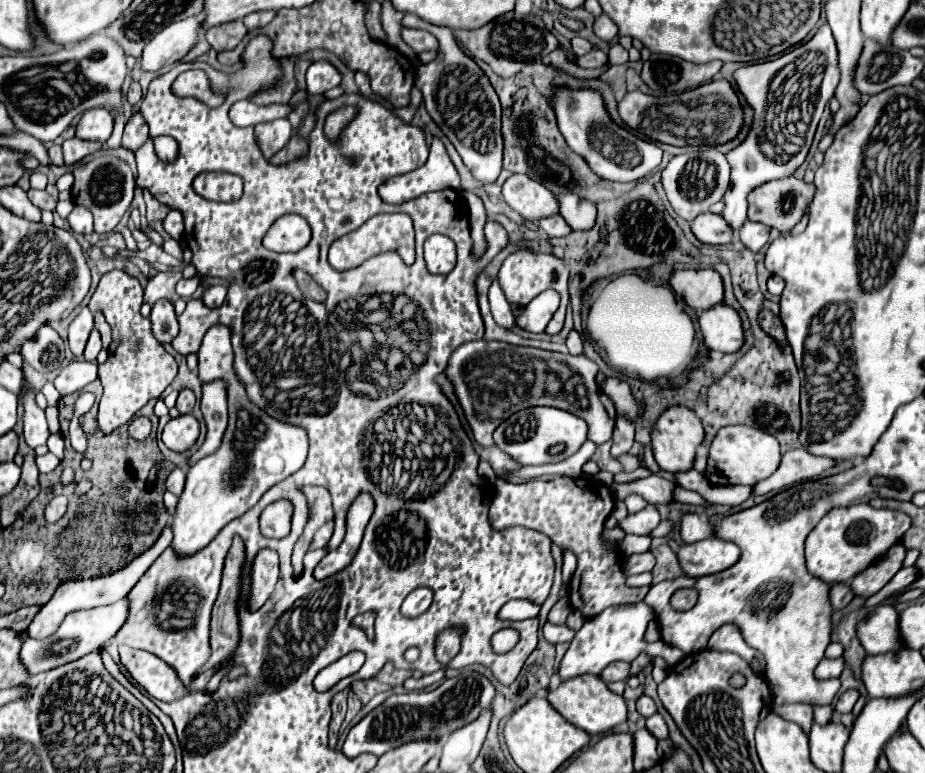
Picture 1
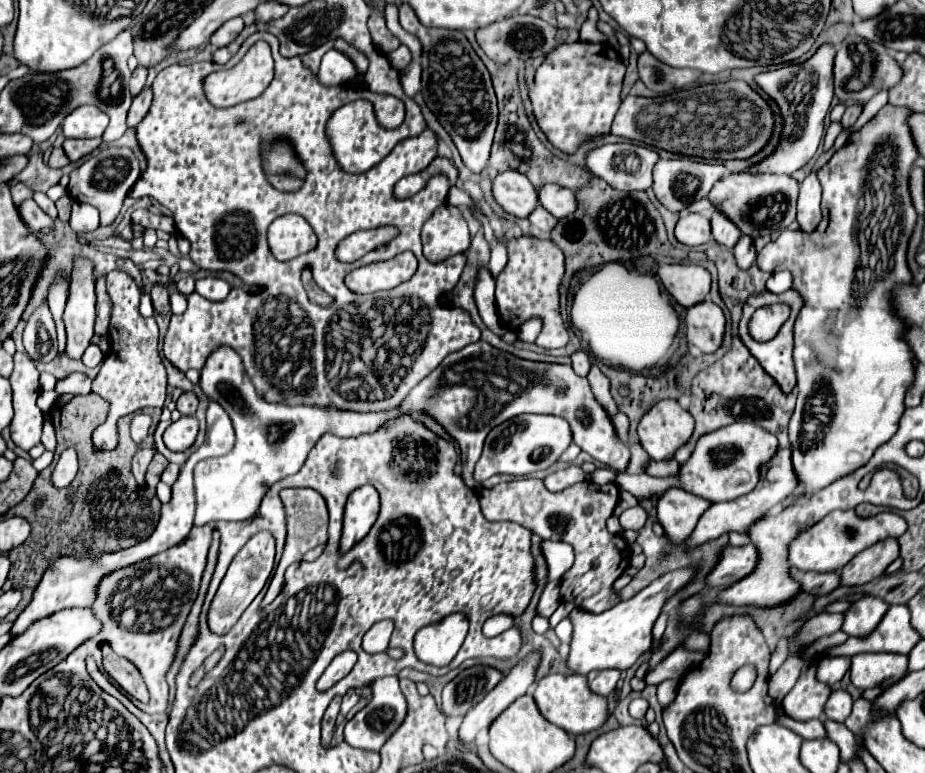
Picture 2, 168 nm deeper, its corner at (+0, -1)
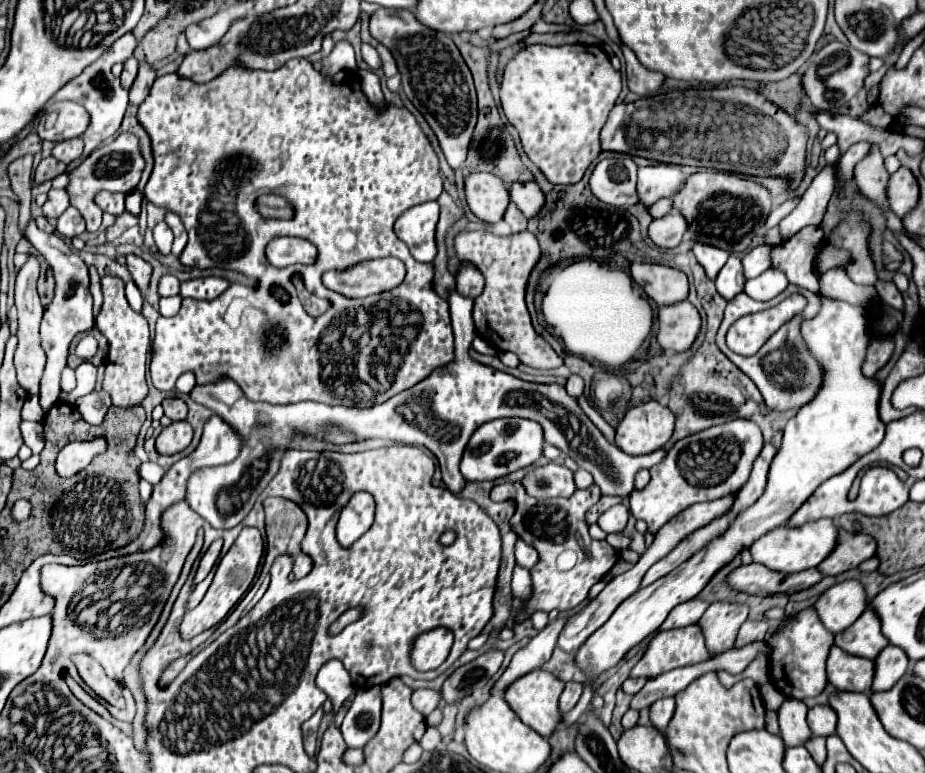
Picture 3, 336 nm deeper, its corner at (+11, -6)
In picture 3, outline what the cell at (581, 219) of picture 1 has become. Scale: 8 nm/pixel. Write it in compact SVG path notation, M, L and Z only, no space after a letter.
M536 182L512 184L510 200L520 208L526 218L532 218L532 214L540 214L540 210L544 208L544 192Z

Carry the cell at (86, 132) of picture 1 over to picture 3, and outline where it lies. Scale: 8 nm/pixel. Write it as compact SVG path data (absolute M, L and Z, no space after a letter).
M54 102L46 108L36 132L42 140L72 140L80 138L90 126L88 112L74 102Z

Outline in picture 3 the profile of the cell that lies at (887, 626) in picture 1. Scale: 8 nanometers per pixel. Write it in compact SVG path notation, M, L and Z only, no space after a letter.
M848 580L828 588L818 598L814 608L822 624L832 634L840 634L852 626L852 622L856 622L856 618L860 618L860 614L868 608L868 598L864 586L858 580Z

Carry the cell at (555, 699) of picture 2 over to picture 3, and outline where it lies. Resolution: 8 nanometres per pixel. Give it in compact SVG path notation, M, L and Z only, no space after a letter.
M532 670L528 672L524 678L518 678L516 682L512 682L504 694L506 702L510 704L510 708L522 718L524 724L528 724L530 728L534 728L540 736L550 738L550 734L560 726L562 722L562 714L560 714L560 694L564 692L564 682L558 680L554 674L546 672L546 670Z

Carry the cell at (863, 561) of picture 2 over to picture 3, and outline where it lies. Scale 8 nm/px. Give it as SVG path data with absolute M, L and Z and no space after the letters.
M842 528L834 552L818 566L824 576L838 576L842 572L858 568L864 560L876 556L876 540L866 534L850 534Z

